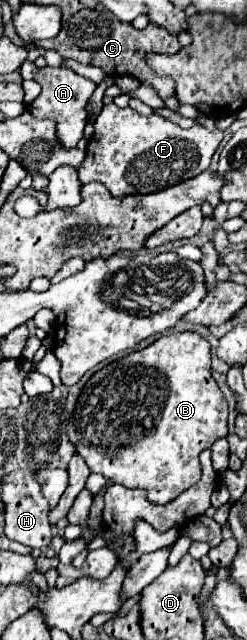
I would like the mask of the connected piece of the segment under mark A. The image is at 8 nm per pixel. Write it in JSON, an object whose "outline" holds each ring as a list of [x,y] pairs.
{"outline":[[[23,62],[21,76],[23,80],[35,80],[43,86],[41,94],[29,104],[29,112],[39,120],[55,120],[59,144],[63,144],[63,148],[75,148],[77,142],[83,138],[83,128],[87,124],[85,106],[87,106],[89,96],[97,88],[97,84],[91,82],[89,78],[75,74],[71,68],[65,68],[65,66],[63,68],[49,68],[49,66],[37,68],[33,62]]]}

